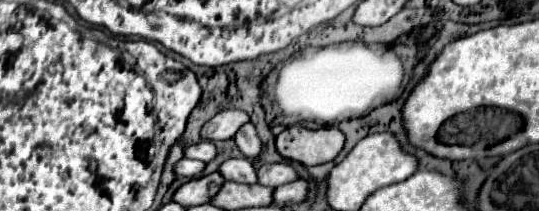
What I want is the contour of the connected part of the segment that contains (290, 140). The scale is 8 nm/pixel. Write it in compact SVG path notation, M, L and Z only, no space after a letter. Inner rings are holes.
M293 125L277 135L275 145L285 159L311 167L333 161L345 145L345 135L337 127L309 131L305 127Z

